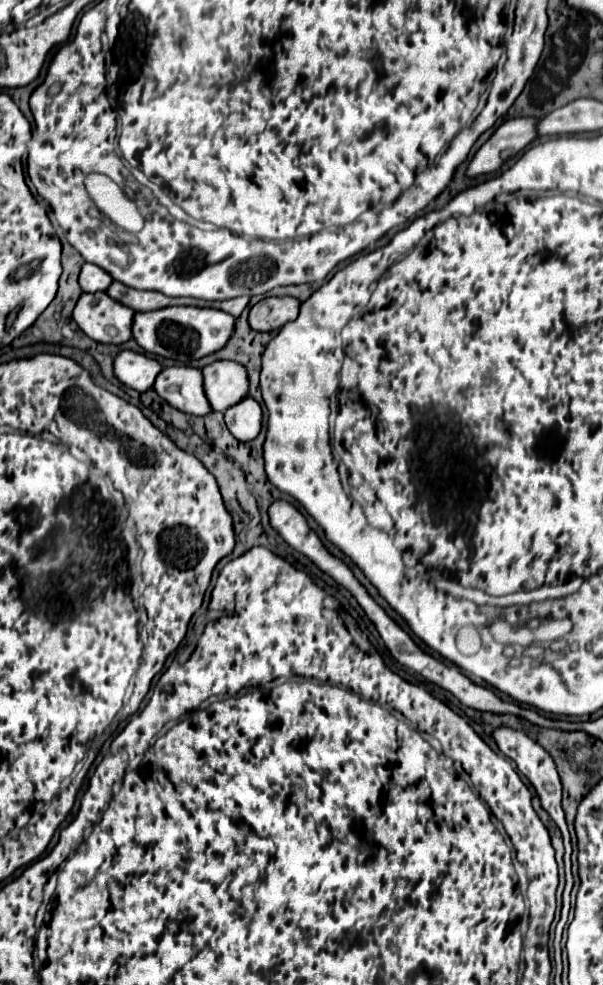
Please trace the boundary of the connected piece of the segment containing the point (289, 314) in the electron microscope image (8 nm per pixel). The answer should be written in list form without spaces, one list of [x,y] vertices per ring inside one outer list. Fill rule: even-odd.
[[[270,296],[270,298],[264,298],[250,308],[248,324],[250,324],[250,328],[254,328],[258,332],[278,330],[286,322],[296,320],[298,308],[300,308],[300,302],[296,298],[290,298],[290,296],[274,298],[274,296]]]

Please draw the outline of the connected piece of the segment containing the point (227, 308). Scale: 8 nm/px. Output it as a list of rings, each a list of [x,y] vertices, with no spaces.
[[[240,296],[240,298],[234,298],[234,300],[224,300],[224,302],[208,302],[206,306],[208,308],[218,308],[218,310],[224,310],[224,312],[228,312],[228,314],[232,314],[234,318],[236,316],[240,316],[242,314],[242,310],[246,308],[246,304],[248,304],[248,296]]]

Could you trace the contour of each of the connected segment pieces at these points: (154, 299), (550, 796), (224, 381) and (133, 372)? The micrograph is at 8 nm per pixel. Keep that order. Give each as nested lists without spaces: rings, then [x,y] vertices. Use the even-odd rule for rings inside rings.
[[[114,280],[114,284],[110,284],[110,288],[106,290],[106,294],[110,298],[118,300],[120,304],[136,310],[136,312],[160,310],[160,308],[166,308],[166,306],[202,306],[202,300],[194,300],[194,298],[170,298],[170,296],[160,294],[160,292],[134,290],[134,288],[124,286],[118,280]]]
[[[498,728],[494,732],[494,740],[500,748],[500,752],[504,756],[508,756],[510,760],[516,762],[518,766],[518,772],[524,774],[530,784],[536,788],[538,796],[540,796],[540,802],[542,802],[542,808],[550,814],[550,818],[556,822],[556,826],[562,830],[562,836],[564,836],[564,846],[566,850],[570,852],[570,834],[568,834],[568,828],[566,828],[566,820],[564,820],[564,810],[562,810],[562,786],[560,786],[560,778],[558,778],[558,772],[556,772],[556,764],[554,760],[550,758],[550,754],[546,754],[544,748],[540,748],[538,742],[534,742],[532,738],[528,738],[524,732],[518,732],[518,730],[510,730],[510,728]]]
[[[218,360],[202,368],[204,392],[212,410],[226,412],[232,404],[248,396],[246,368],[232,360]]]
[[[122,350],[114,358],[116,378],[138,392],[146,392],[148,388],[152,388],[158,372],[160,372],[158,360],[140,352]]]

